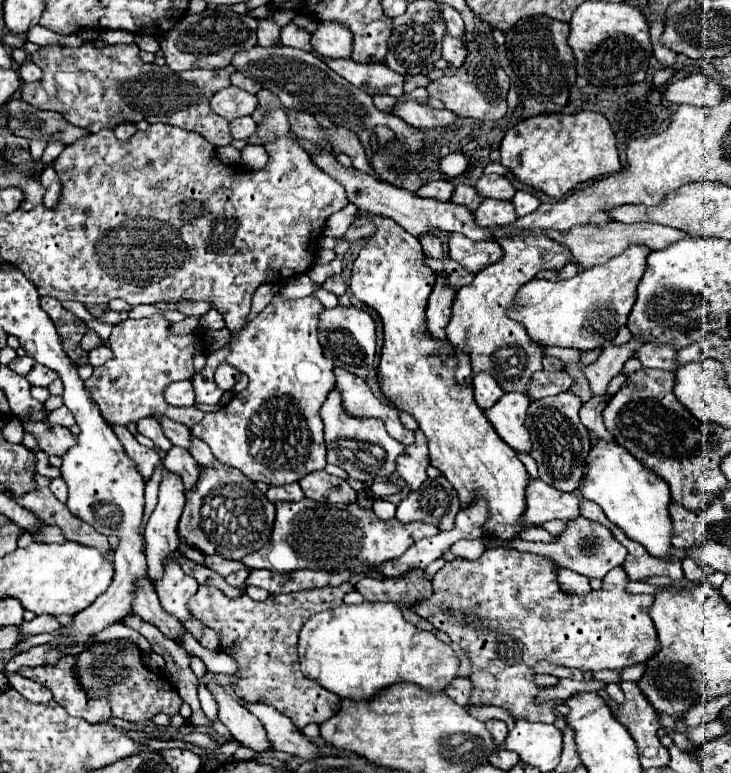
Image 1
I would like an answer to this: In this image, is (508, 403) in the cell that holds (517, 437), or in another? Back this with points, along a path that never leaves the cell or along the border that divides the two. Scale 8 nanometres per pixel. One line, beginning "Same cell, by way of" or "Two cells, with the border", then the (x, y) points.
Same cell, by way of (512, 420)

